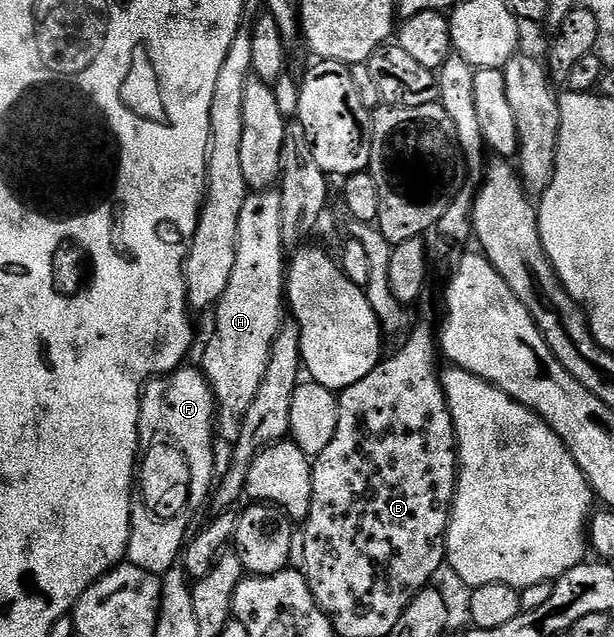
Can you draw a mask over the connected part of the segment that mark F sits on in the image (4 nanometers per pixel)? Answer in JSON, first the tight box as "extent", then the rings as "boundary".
{"extent":[140,365,217,508],"boundary":[[[189,365],[181,366],[171,372],[170,378],[157,377],[143,388],[140,400],[140,425],[145,432],[161,431],[163,438],[171,443],[179,454],[183,455],[189,465],[188,502],[194,508],[204,503],[204,498],[209,498],[214,487],[214,476],[216,471],[216,451],[212,448],[212,438],[217,438],[216,430],[216,399],[212,395],[212,387],[208,384],[208,378],[204,376],[203,370],[196,371]]]}

